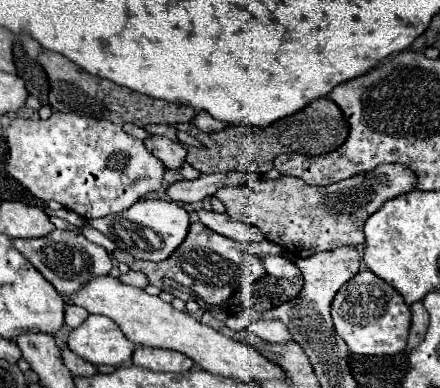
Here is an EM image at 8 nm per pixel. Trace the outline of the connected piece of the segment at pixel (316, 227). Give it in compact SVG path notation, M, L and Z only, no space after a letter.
M382 164L376 168L376 172L366 172L360 176L352 176L344 182L336 182L330 186L308 186L302 180L296 180L292 176L280 176L278 180L254 180L240 188L222 188L214 194L224 206L226 214L232 220L240 220L244 224L252 224L260 228L260 232L274 244L280 244L282 248L294 252L296 256L312 256L316 252L334 250L336 246L344 246L350 242L364 242L364 222L368 216L372 216L378 208L382 208L388 200L410 192L414 188L416 176L402 164Z

